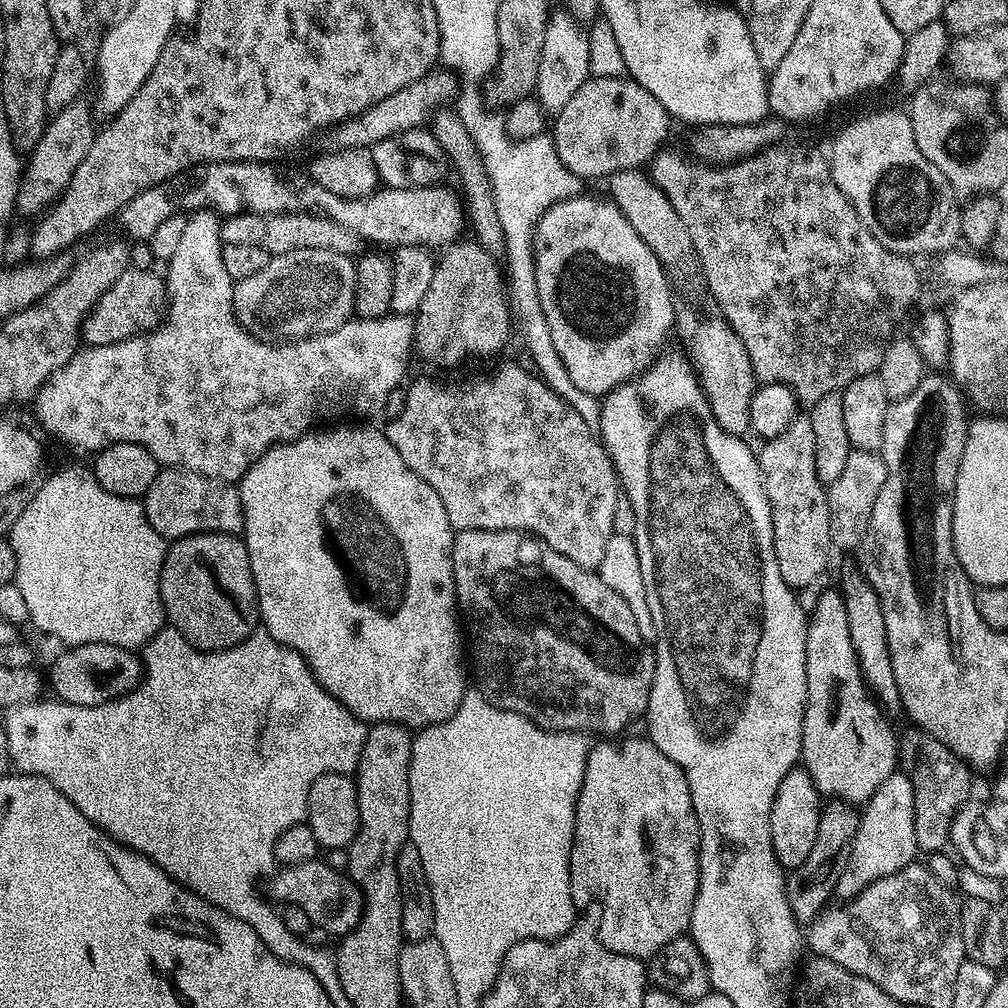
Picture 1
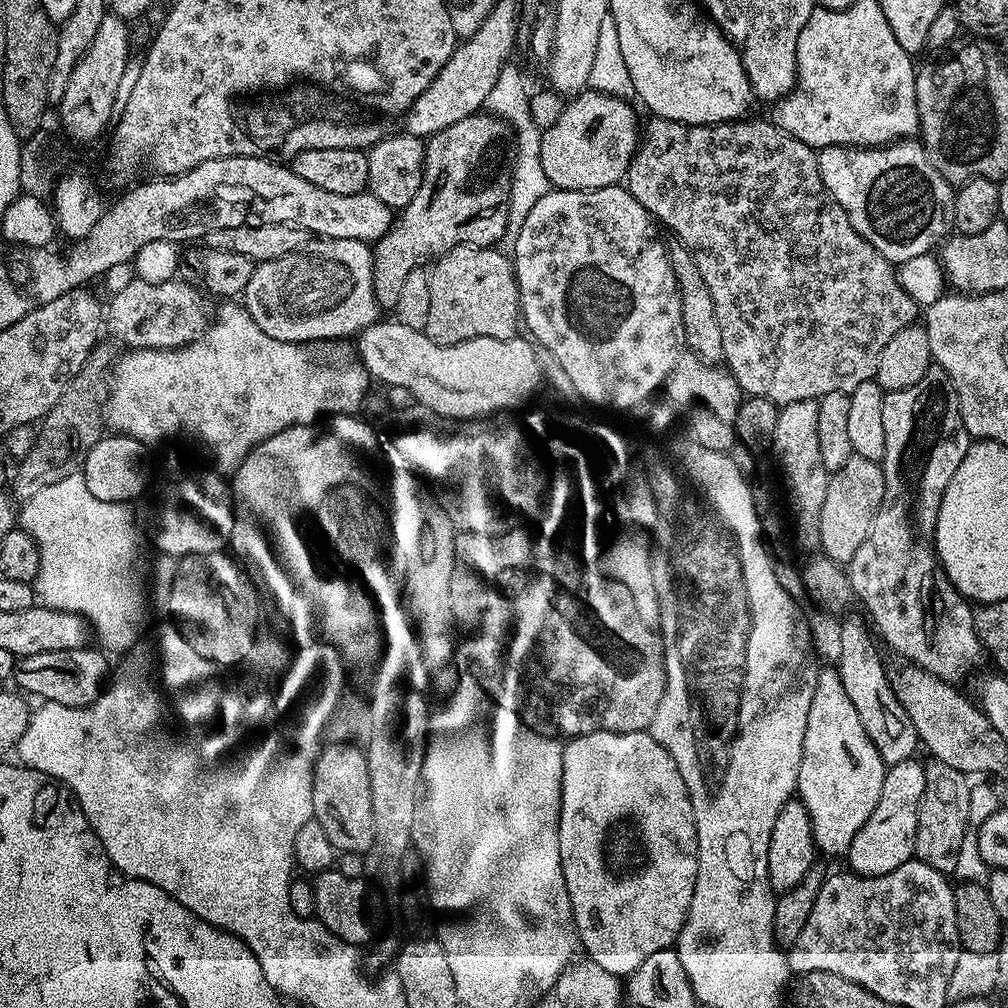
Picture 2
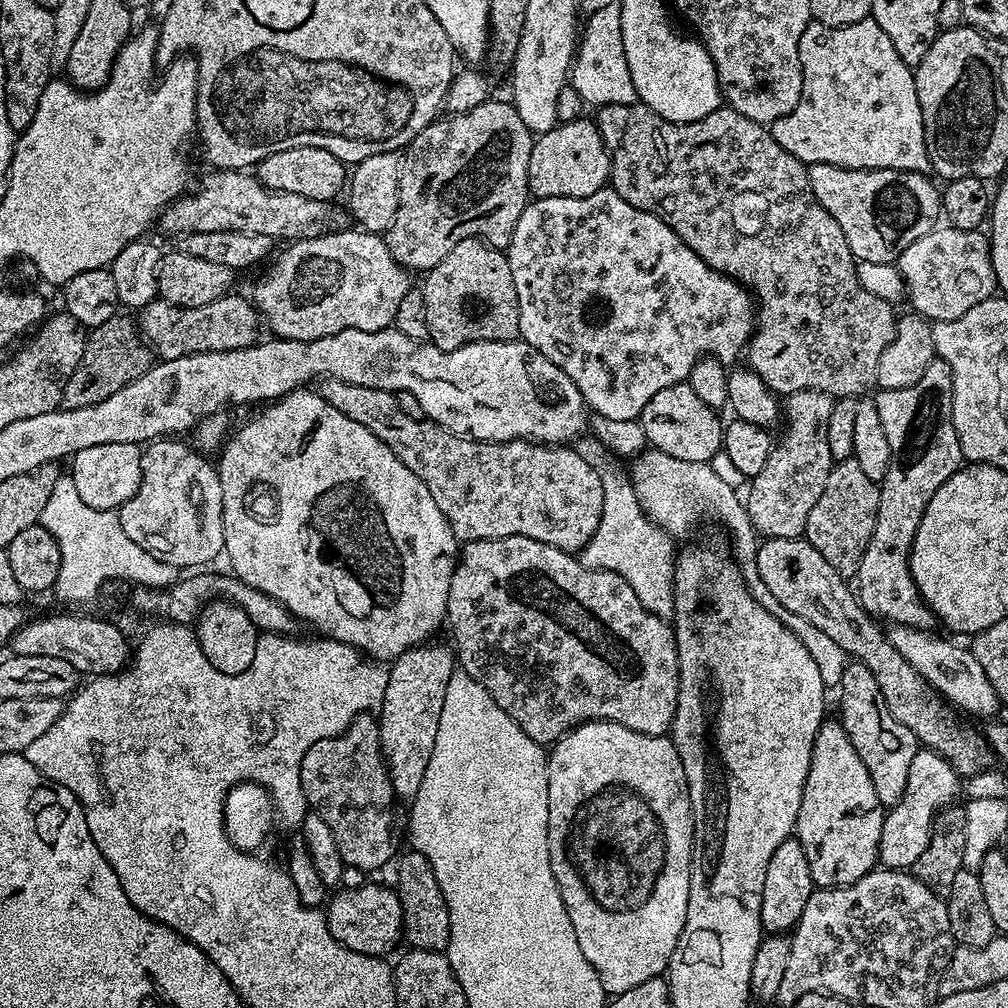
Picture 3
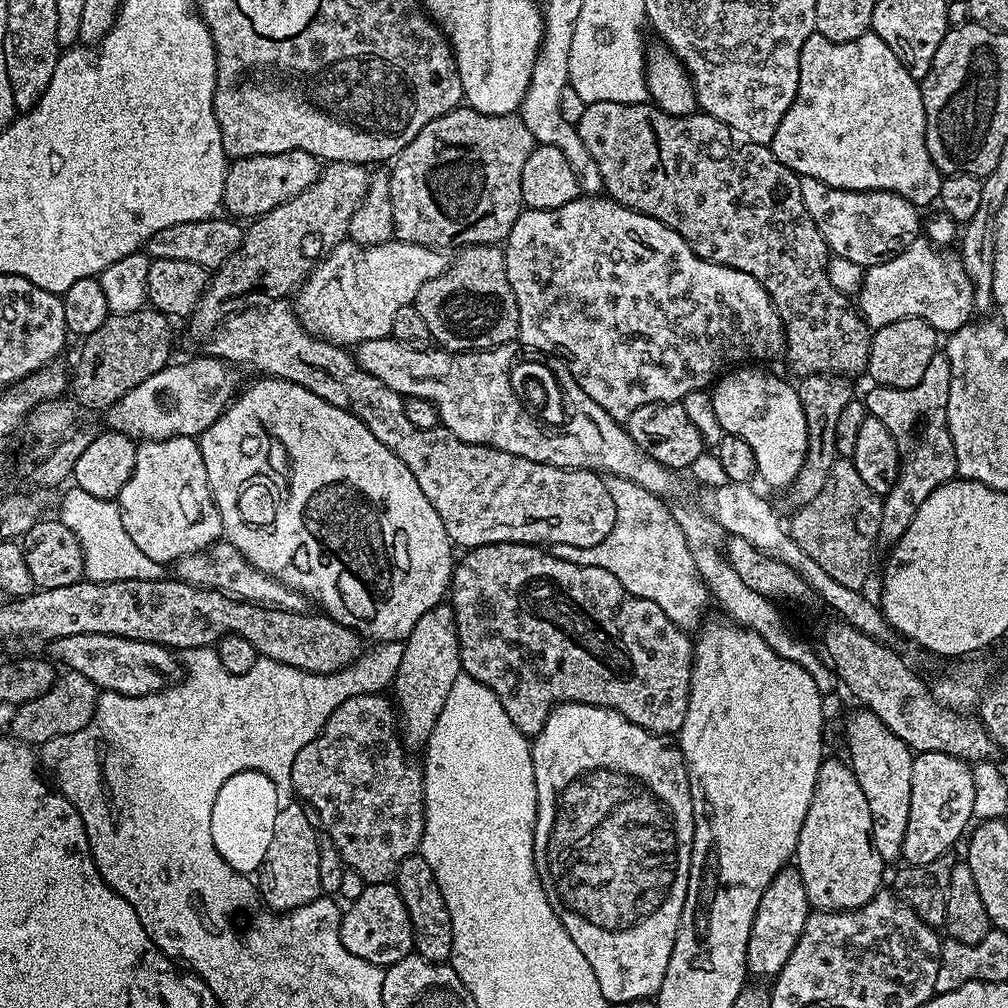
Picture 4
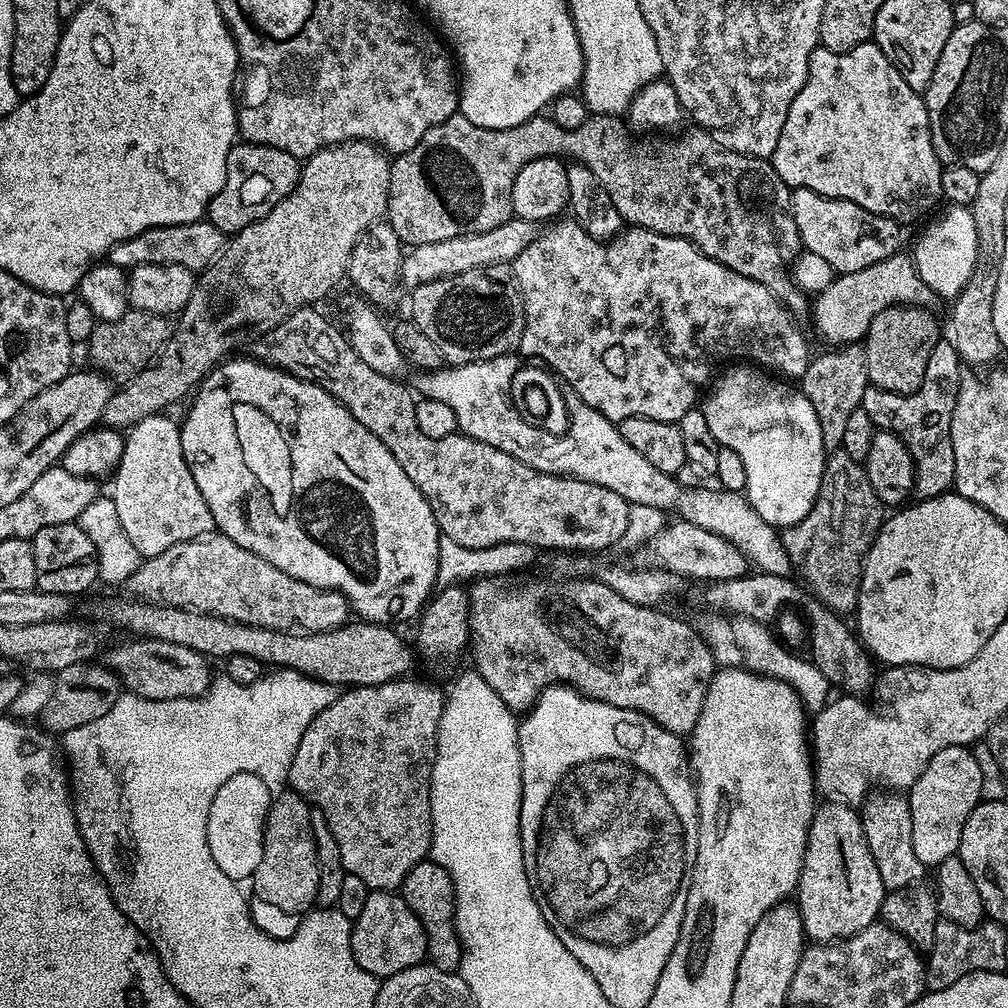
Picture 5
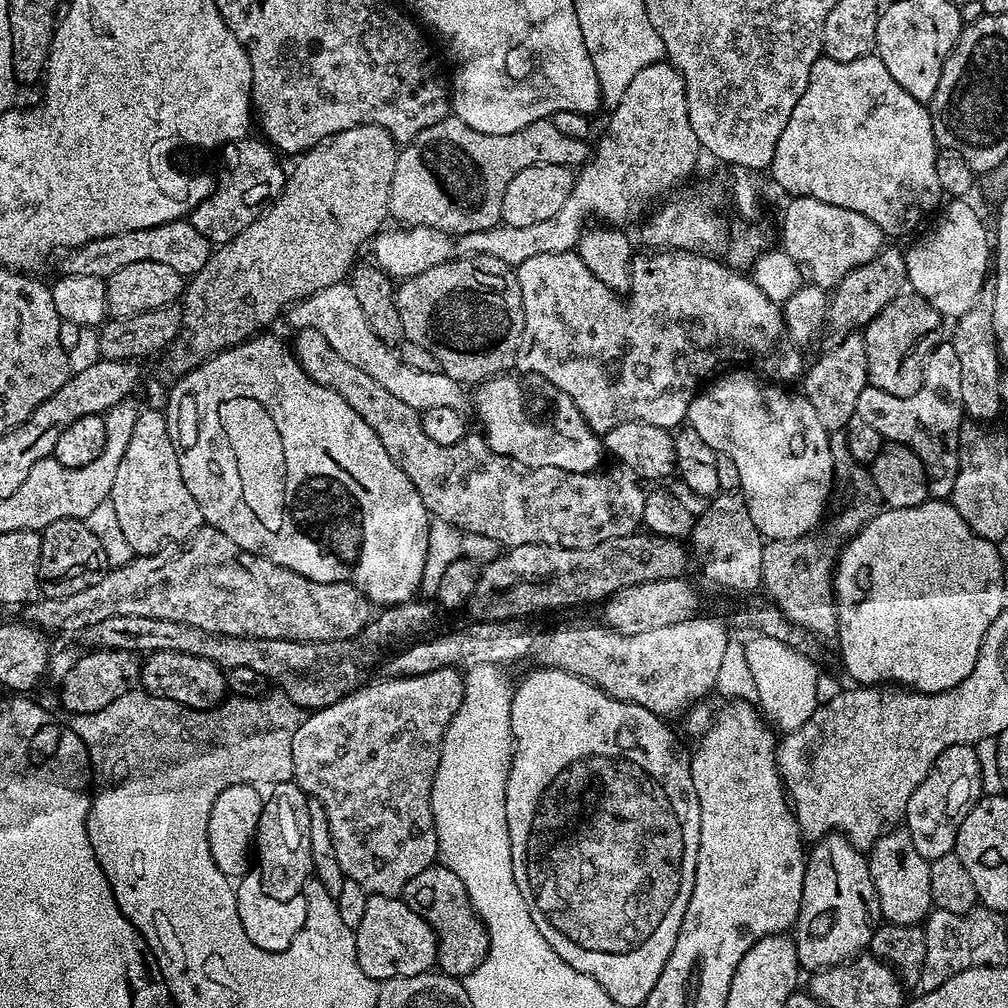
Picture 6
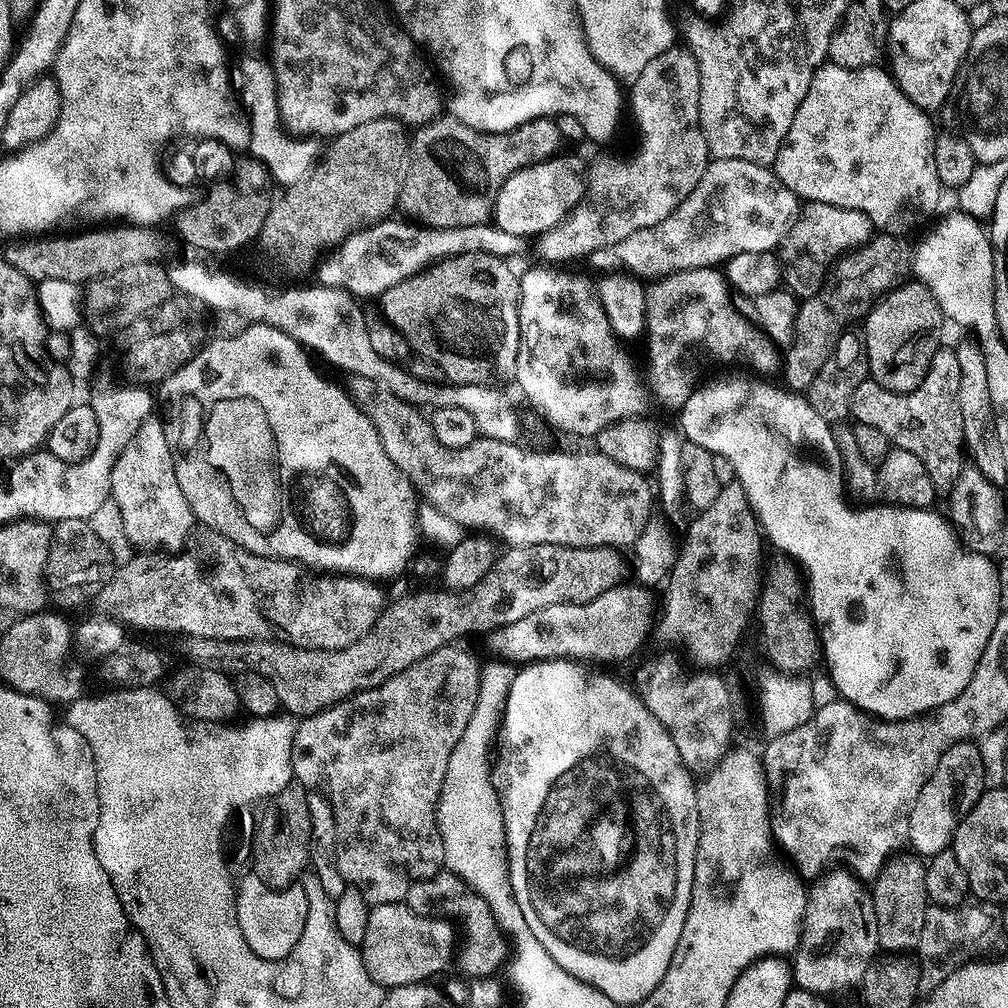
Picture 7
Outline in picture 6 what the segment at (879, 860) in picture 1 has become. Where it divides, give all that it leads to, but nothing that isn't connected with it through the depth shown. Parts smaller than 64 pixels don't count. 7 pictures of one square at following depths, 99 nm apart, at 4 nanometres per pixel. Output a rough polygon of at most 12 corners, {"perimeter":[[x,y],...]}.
{"perimeter":[[975,747],[942,750],[902,817],[929,862],[981,795]]}

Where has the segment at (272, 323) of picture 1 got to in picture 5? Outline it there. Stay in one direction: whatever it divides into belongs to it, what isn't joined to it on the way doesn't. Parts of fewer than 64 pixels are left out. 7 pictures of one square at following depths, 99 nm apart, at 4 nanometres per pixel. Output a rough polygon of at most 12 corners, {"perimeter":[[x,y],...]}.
{"perimeter":[[533,221],[417,244],[405,289],[475,268],[508,266],[534,242]]}

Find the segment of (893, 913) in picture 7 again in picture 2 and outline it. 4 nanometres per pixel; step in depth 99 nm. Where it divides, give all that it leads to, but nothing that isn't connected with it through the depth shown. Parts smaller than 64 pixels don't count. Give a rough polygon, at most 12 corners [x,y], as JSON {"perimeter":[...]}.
{"perimeter":[[861,616],[840,621],[838,671],[885,765],[918,737]]}

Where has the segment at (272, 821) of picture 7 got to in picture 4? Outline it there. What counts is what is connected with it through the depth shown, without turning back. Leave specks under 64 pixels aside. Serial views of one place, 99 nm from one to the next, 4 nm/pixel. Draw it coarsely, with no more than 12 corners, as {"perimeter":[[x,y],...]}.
{"perimeter":[[285,803],[258,873],[261,901],[292,912],[322,896],[321,837]]}

